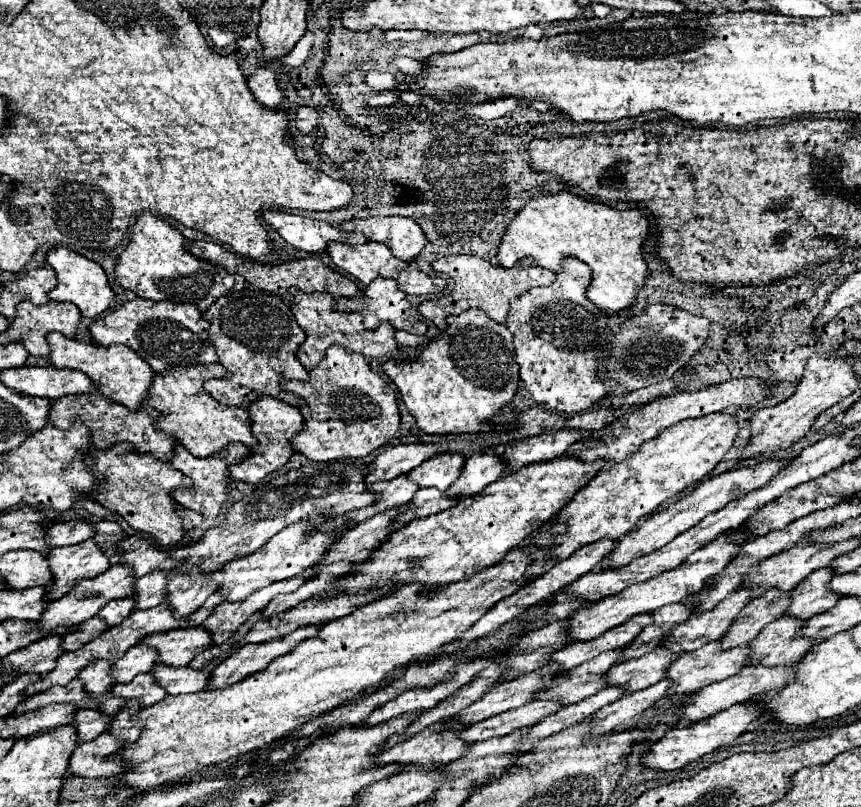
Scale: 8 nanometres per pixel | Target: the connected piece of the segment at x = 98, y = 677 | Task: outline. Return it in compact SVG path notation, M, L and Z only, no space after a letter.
M93 660L91 666L83 668L83 672L77 674L77 678L83 682L83 690L93 696L101 696L115 684L109 676L109 664L107 660Z

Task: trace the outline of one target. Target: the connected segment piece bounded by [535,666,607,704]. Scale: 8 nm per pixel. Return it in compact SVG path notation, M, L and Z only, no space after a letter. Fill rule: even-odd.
M577 666L573 670L567 670L563 676L557 678L557 682L547 688L545 692L539 692L535 698L543 698L543 700L551 700L551 698L559 698L563 700L563 704L575 704L599 690L603 690L607 686L607 680L603 676L589 676L583 666Z

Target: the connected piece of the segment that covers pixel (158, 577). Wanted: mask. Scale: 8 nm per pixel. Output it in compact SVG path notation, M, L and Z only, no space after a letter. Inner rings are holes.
M149 572L147 576L141 576L133 582L131 600L135 600L135 610L147 610L163 602L163 594L167 588L165 576L167 572Z

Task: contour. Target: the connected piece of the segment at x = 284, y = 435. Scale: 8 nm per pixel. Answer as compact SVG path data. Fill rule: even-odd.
M259 398L255 404L251 404L249 408L249 416L251 416L251 430L255 434L255 438L259 440L259 444L251 450L251 458L241 462L241 464L233 464L229 474L233 480L241 480L241 482L247 482L247 484L257 484L261 482L267 474L275 472L275 470L281 470L289 458L295 454L295 450L291 448L291 440L295 434L299 434L303 430L303 416L297 408L293 406L287 406L285 402L277 400L277 398Z

